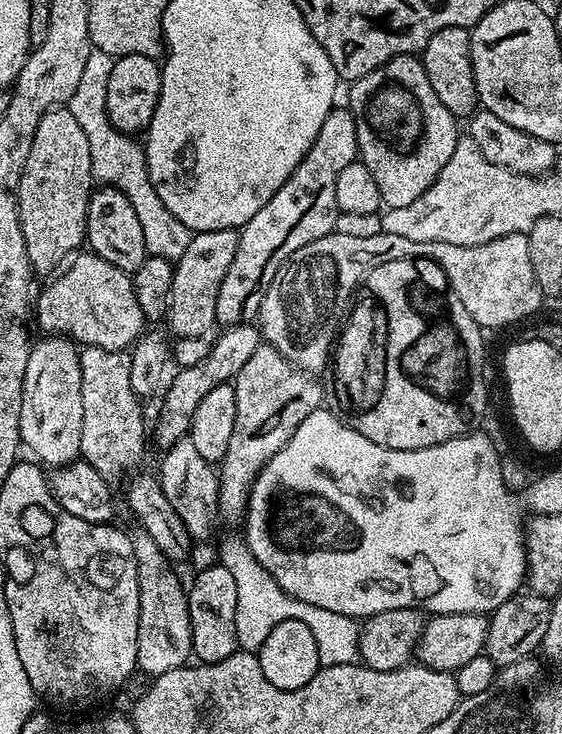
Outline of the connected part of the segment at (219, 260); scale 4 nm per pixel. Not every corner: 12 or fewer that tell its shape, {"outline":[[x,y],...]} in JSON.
{"outline":[[233,229],[195,233],[171,269],[173,337],[211,333]]}

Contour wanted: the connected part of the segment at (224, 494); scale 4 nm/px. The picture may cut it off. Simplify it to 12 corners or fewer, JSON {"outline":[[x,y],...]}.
{"outline":[[267,342],[234,378],[215,511],[239,525],[258,474],[321,407]]}

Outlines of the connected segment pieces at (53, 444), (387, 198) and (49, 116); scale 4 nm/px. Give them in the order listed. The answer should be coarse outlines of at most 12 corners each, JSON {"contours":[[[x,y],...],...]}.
{"contours":[[[31,345],[20,438],[45,465],[80,456],[77,345]],[[423,63],[351,81],[358,156],[410,206],[458,143]],[[67,107],[34,130],[18,181],[35,271],[85,243],[90,148]]]}

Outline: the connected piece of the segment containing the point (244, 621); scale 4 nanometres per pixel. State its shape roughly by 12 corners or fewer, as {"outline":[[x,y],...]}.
{"outline":[[220,548],[236,581],[236,643],[259,648],[256,623],[298,619],[321,665],[360,660],[353,617],[284,592],[254,554]]}

